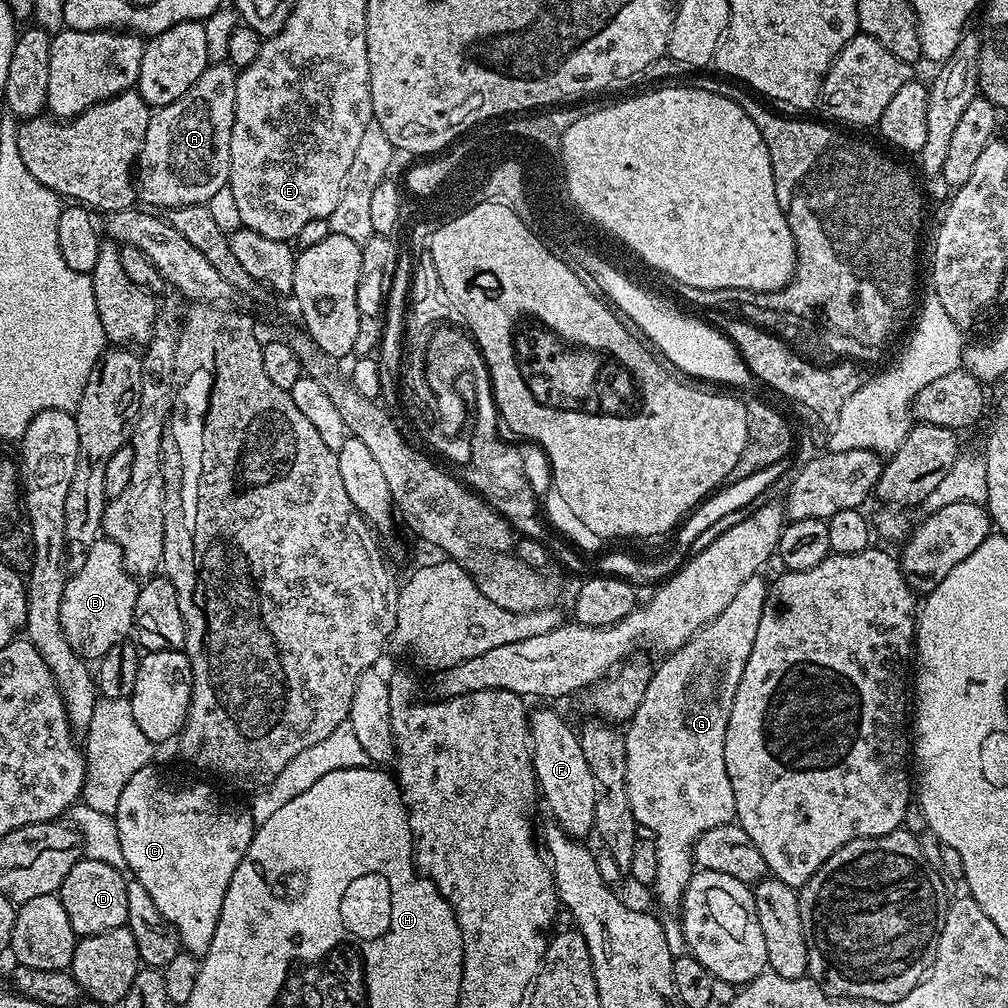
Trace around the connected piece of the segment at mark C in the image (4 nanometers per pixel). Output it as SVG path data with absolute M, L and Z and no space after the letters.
M149 766L126 782L115 820L131 879L146 886L158 914L174 926L181 949L203 958L214 942L230 878L256 833L251 811L223 800L208 784L179 784Z

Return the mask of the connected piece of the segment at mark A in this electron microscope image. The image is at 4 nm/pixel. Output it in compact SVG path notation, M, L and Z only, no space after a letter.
M227 62L209 63L202 78L198 78L196 85L182 94L178 102L170 102L170 106L157 108L149 115L138 161L138 200L141 205L171 210L178 206L207 204L217 190L226 187L230 174L230 130L234 130L236 74L237 69Z

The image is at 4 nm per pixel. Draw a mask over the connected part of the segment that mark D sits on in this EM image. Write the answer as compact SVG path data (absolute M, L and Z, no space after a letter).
M82 858L77 864L70 866L70 874L66 874L58 895L66 910L66 918L70 918L70 926L77 937L102 934L106 930L127 925L127 885L125 873L115 869L114 866L107 865L106 862Z

